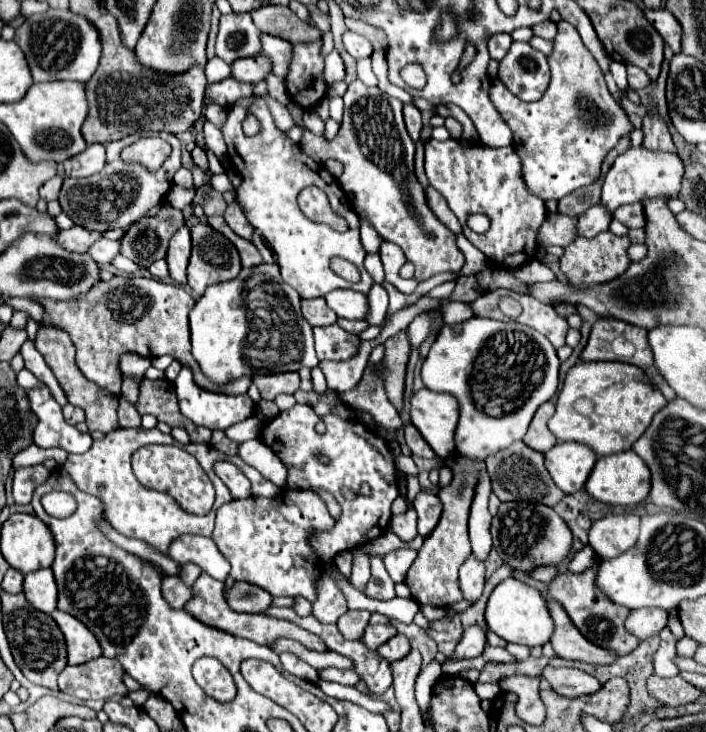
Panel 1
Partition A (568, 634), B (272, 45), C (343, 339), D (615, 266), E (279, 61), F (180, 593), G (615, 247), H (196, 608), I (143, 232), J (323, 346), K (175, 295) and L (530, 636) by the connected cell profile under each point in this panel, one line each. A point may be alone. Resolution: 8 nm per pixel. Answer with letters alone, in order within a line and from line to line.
A
B E
C J
D G
F
H
I
K
L

